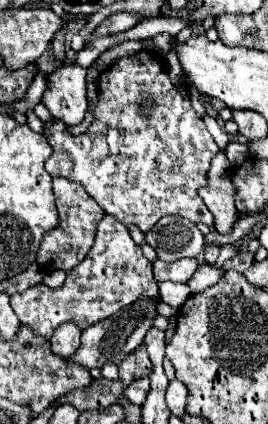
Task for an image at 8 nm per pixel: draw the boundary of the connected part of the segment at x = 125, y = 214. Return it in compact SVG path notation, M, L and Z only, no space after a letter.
M140 51L130 57L122 57L98 75L98 101L94 109L94 121L82 135L68 133L62 121L44 123L44 137L52 145L54 153L46 161L46 171L52 177L66 177L80 183L96 203L100 203L108 215L120 219L126 227L136 225L144 233L152 229L164 215L180 215L192 223L214 225L212 213L200 201L198 187L206 185L206 173L212 157L220 151L214 137L208 133L204 121L196 115L190 101L184 99L172 85L164 61L148 51Z

